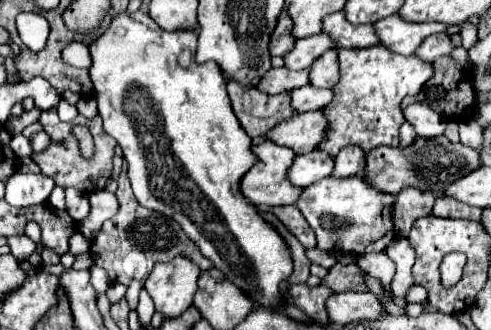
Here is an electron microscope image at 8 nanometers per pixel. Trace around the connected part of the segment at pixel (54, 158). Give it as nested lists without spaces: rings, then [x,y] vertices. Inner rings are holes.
[[[49,108],[49,110],[43,110],[41,112],[41,118],[39,118],[39,124],[43,126],[43,130],[51,136],[51,144],[49,148],[45,148],[43,152],[35,154],[33,160],[39,164],[41,172],[51,176],[55,180],[57,186],[61,188],[77,188],[81,192],[91,192],[91,190],[103,190],[109,176],[111,176],[111,170],[113,170],[113,156],[115,156],[115,138],[111,138],[109,134],[103,132],[101,128],[101,120],[99,116],[95,116],[93,120],[87,120],[79,114],[79,118],[75,122],[61,122],[59,116],[57,116],[57,108]],[[75,124],[85,124],[89,130],[93,130],[93,142],[95,142],[95,154],[91,158],[83,158],[81,154],[71,154],[71,128]]]

